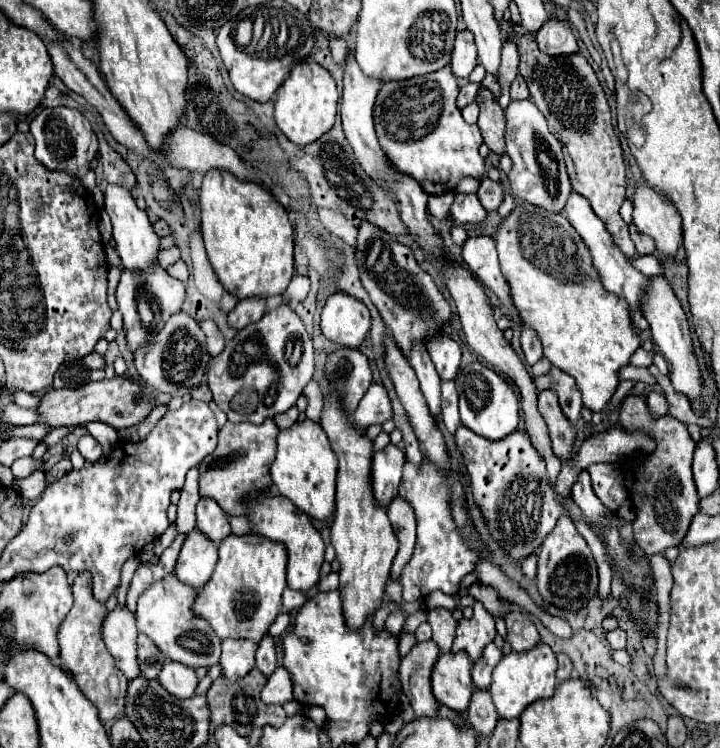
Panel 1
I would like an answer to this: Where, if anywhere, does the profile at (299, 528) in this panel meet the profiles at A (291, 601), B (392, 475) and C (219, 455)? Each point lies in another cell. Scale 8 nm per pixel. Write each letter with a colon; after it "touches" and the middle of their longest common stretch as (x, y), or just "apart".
A: touches (295, 590)
B: apart
C: touches (255, 497)

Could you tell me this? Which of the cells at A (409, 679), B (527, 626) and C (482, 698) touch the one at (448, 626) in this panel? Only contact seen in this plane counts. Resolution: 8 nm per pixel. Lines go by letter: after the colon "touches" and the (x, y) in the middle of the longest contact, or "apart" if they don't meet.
A: touches (437, 645)
B: apart
C: apart

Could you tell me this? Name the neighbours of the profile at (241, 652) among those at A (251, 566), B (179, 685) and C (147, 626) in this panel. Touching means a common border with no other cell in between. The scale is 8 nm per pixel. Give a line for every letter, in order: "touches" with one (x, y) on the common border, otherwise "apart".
A: touches (241, 639)
B: apart
C: touches (220, 652)

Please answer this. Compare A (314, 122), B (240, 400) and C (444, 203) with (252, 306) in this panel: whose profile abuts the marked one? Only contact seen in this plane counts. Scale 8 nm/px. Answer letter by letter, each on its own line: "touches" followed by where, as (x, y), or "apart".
A: apart
B: touches (252, 323)
C: apart

